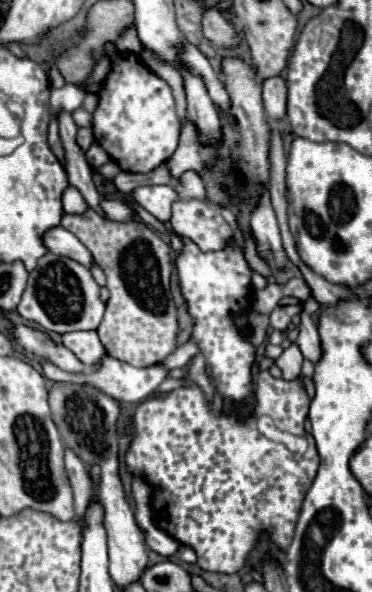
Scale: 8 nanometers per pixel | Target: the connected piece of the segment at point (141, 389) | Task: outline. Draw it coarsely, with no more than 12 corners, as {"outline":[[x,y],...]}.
{"outline":[[104,356],[82,382],[120,402],[154,394],[168,370]]}

